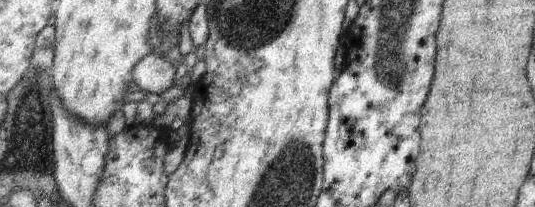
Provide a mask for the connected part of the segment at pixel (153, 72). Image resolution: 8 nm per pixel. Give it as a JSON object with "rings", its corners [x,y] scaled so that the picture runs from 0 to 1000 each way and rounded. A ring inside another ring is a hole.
{"rings":[[[286,251],[269,271],[247,338],[250,391],[262,415],[264,449],[301,454],[325,415],[329,324],[307,271]]]}

